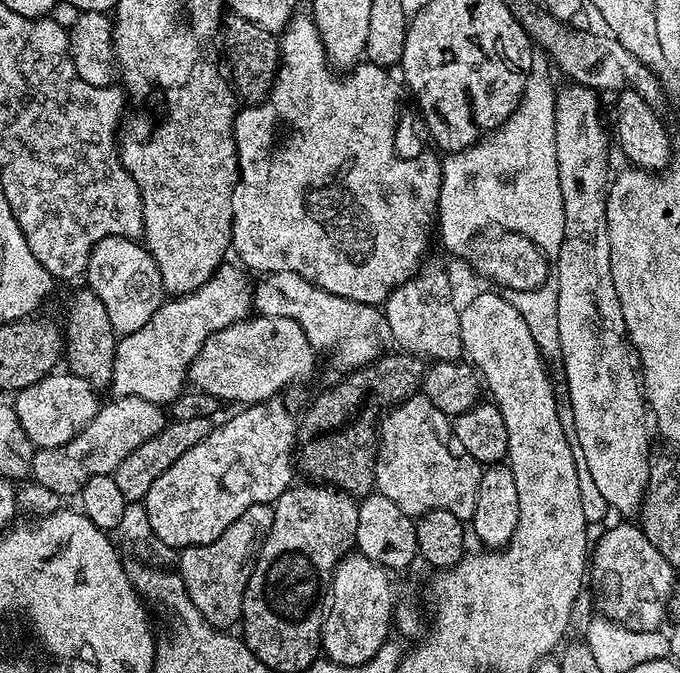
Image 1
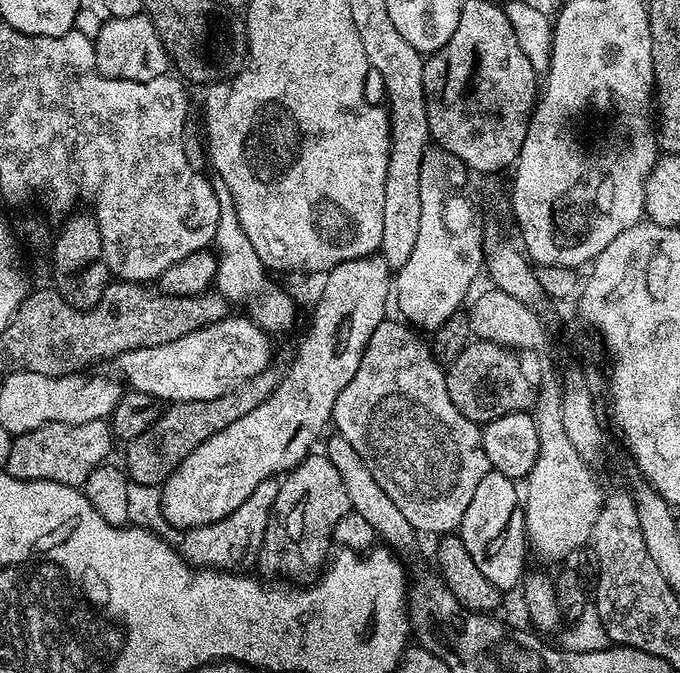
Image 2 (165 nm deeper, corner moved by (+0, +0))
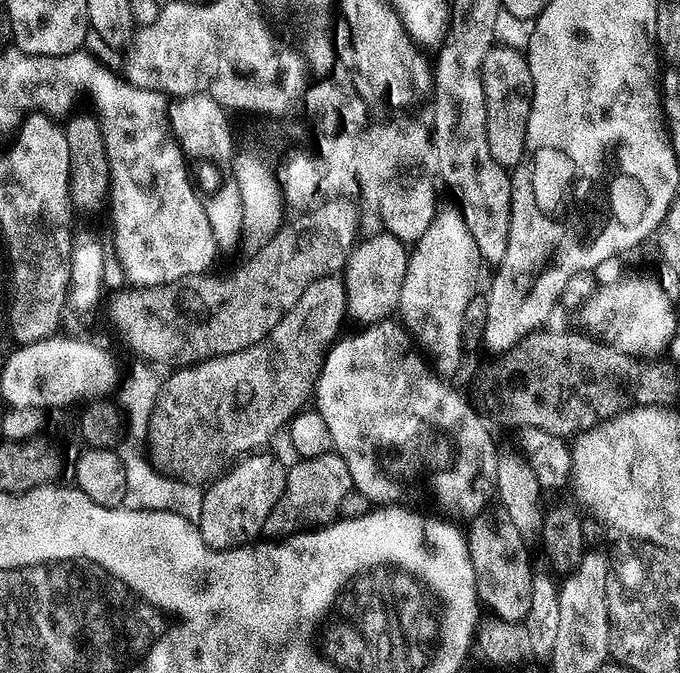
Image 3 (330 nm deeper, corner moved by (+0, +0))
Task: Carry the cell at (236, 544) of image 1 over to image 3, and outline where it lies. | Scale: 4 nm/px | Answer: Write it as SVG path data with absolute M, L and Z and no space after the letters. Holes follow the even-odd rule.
M257 450L251 454L245 455L243 458L237 459L235 463L231 465L223 474L216 477L211 484L207 485L203 489L204 497L202 498L202 516L198 521L198 527L202 538L205 542L211 546L211 548L219 548L221 550L225 548L242 548L251 545L253 541L257 539L256 535L261 535L264 532L264 527L266 526L266 518L270 518L270 510L274 510L274 506L278 502L278 498L282 498L282 490L286 490L286 474L288 473L288 468L286 464L283 464L276 456L271 456L268 450Z

